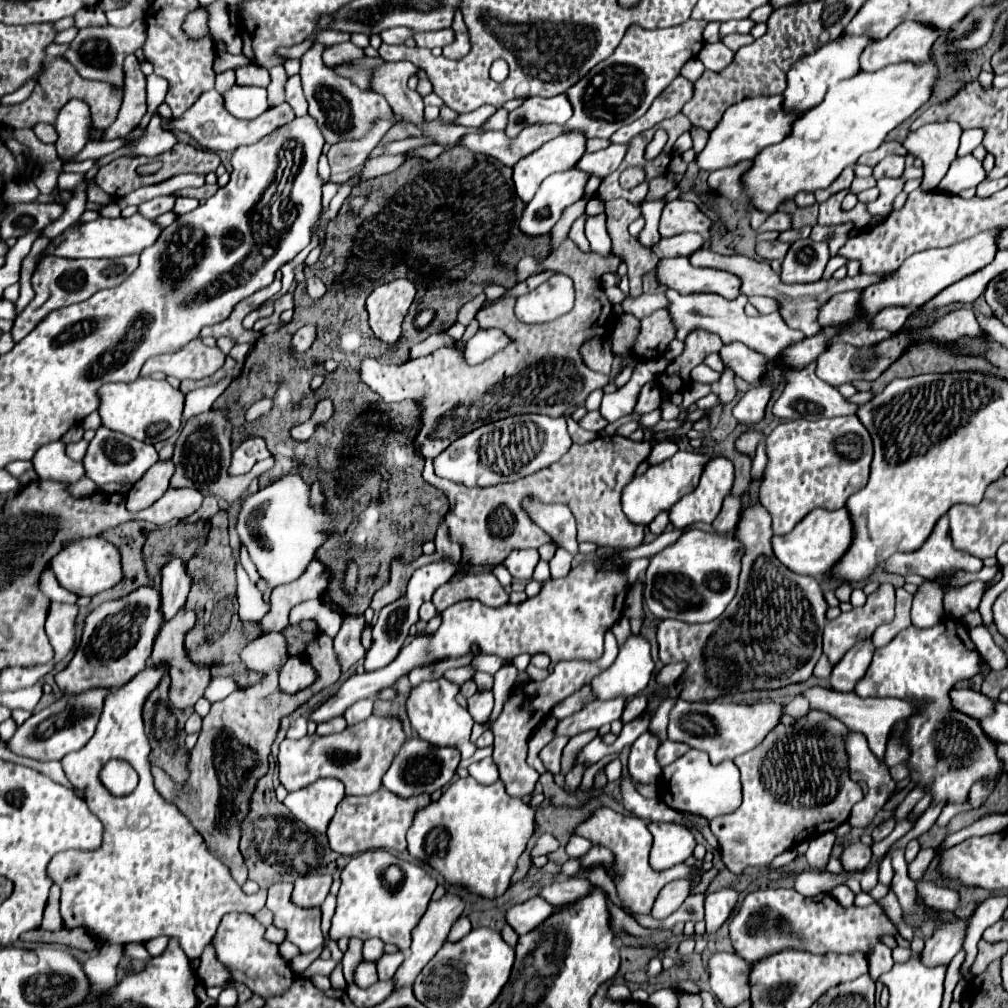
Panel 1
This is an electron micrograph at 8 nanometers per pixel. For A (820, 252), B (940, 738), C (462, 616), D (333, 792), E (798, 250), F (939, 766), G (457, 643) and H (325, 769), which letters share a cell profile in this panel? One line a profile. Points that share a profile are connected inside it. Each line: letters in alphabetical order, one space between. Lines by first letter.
A E
B F
C G
D
H

